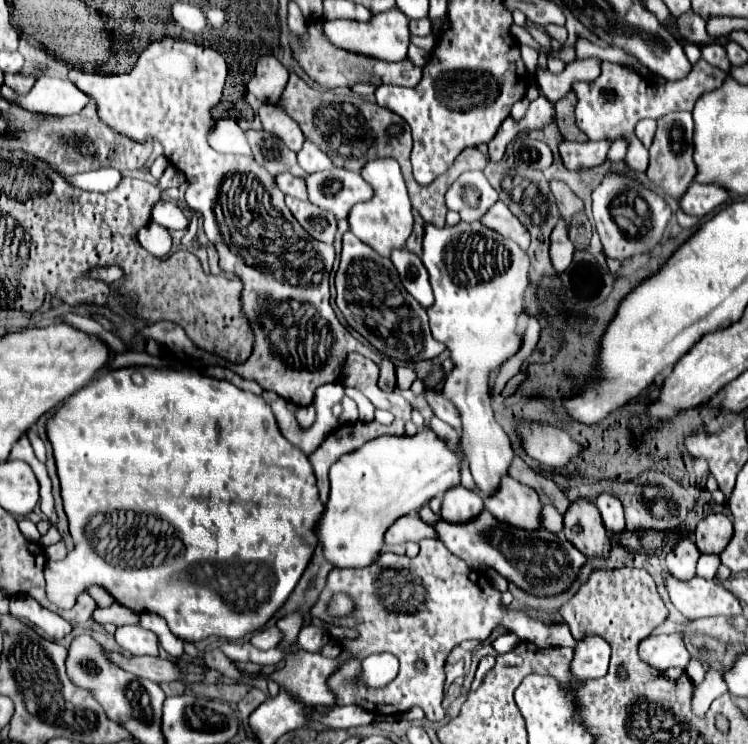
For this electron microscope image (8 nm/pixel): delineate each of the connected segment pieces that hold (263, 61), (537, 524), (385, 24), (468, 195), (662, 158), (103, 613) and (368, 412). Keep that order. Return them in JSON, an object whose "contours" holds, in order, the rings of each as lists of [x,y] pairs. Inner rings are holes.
{"contours":[[[[261,53],[257,57],[255,75],[249,81],[247,89],[261,103],[277,103],[285,85],[287,85],[287,77],[289,77],[289,71],[275,57],[275,53]]],[[[509,475],[503,479],[495,495],[485,497],[485,509],[501,523],[507,523],[511,527],[527,531],[541,529],[543,505],[537,491],[523,483],[517,483]]],[[[391,9],[387,13],[373,15],[371,21],[351,21],[351,19],[321,19],[321,31],[335,47],[341,47],[345,51],[353,51],[359,55],[383,59],[383,61],[399,61],[407,57],[407,45],[409,45],[409,19],[399,11]]],[[[467,171],[445,193],[447,207],[457,211],[463,221],[477,221],[487,207],[497,201],[497,191],[481,171]]],[[[675,111],[675,113],[667,113],[667,115],[659,117],[657,123],[659,123],[659,127],[657,127],[653,145],[649,149],[647,177],[651,181],[655,181],[665,193],[679,199],[695,177],[695,163],[691,159],[691,155],[693,155],[693,119],[691,119],[691,113],[687,113],[687,111]]],[[[117,601],[107,607],[107,609],[95,609],[93,611],[93,619],[99,623],[99,625],[105,625],[105,623],[115,623],[115,625],[137,625],[139,623],[139,613],[135,613],[133,609],[125,607],[125,605],[119,605]]],[[[345,387],[345,395],[353,397],[353,401],[356,402],[359,410],[359,421],[371,422],[374,420],[375,407],[364,395],[359,393],[359,390]]]]}

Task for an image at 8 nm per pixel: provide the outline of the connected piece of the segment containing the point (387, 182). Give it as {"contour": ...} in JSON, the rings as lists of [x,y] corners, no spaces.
{"contour":[[[385,157],[381,161],[369,161],[361,169],[361,177],[373,187],[375,195],[373,199],[359,203],[349,213],[349,229],[369,247],[373,247],[381,257],[389,257],[393,249],[405,247],[407,237],[413,229],[413,215],[411,215],[411,203],[407,197],[405,181],[399,169],[399,163],[391,157]]]}

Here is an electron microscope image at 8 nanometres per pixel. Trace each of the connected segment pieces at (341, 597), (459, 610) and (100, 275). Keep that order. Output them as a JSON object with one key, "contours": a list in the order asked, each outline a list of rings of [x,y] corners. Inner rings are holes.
{"contours":[[[[343,593],[335,595],[329,604],[328,611],[333,617],[345,617],[355,610],[352,598]]],[[[421,541],[421,553],[413,559],[405,559],[405,567],[399,567],[401,557],[383,555],[367,569],[333,569],[327,577],[327,585],[321,591],[317,603],[311,607],[311,617],[325,621],[327,625],[353,629],[357,631],[357,639],[341,641],[341,649],[349,651],[351,657],[343,663],[333,675],[327,679],[329,691],[335,695],[335,703],[343,705],[361,705],[373,715],[399,715],[411,707],[421,707],[429,721],[441,721],[445,717],[443,701],[443,685],[445,685],[445,659],[463,641],[475,639],[485,641],[497,625],[507,627],[507,631],[515,633],[521,641],[531,641],[539,647],[573,647],[574,657],[571,672],[577,679],[603,677],[607,673],[611,649],[601,637],[585,637],[583,641],[575,641],[567,623],[547,625],[537,619],[531,619],[525,613],[511,613],[501,607],[499,591],[495,591],[487,577],[479,571],[471,571],[461,559],[457,559],[441,541]],[[333,593],[349,593],[357,603],[355,621],[331,621],[325,607]],[[371,653],[393,653],[399,663],[399,675],[391,681],[391,685],[383,689],[365,689],[353,685],[353,677],[361,669],[361,659]],[[423,659],[427,663],[427,671],[415,671],[413,663]]],[[[103,267],[103,269],[95,269],[95,271],[91,271],[91,277],[101,279],[101,281],[105,281],[105,283],[119,281],[121,275],[123,275],[123,271],[119,271],[119,267]]]]}

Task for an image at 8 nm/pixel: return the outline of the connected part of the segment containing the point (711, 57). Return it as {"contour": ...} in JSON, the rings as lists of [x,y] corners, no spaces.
{"contour":[[[709,43],[701,49],[701,57],[707,59],[711,65],[723,69],[723,71],[729,71],[731,69],[731,63],[729,63],[729,57],[727,57],[727,51],[721,43]]]}

